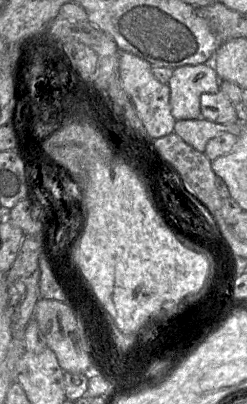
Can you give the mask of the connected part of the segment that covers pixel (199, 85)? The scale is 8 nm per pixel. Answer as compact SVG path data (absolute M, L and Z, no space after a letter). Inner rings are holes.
M212 62L175 68L168 82L170 87L170 106L176 121L200 119L200 97L203 93L216 94L220 91L219 77Z

